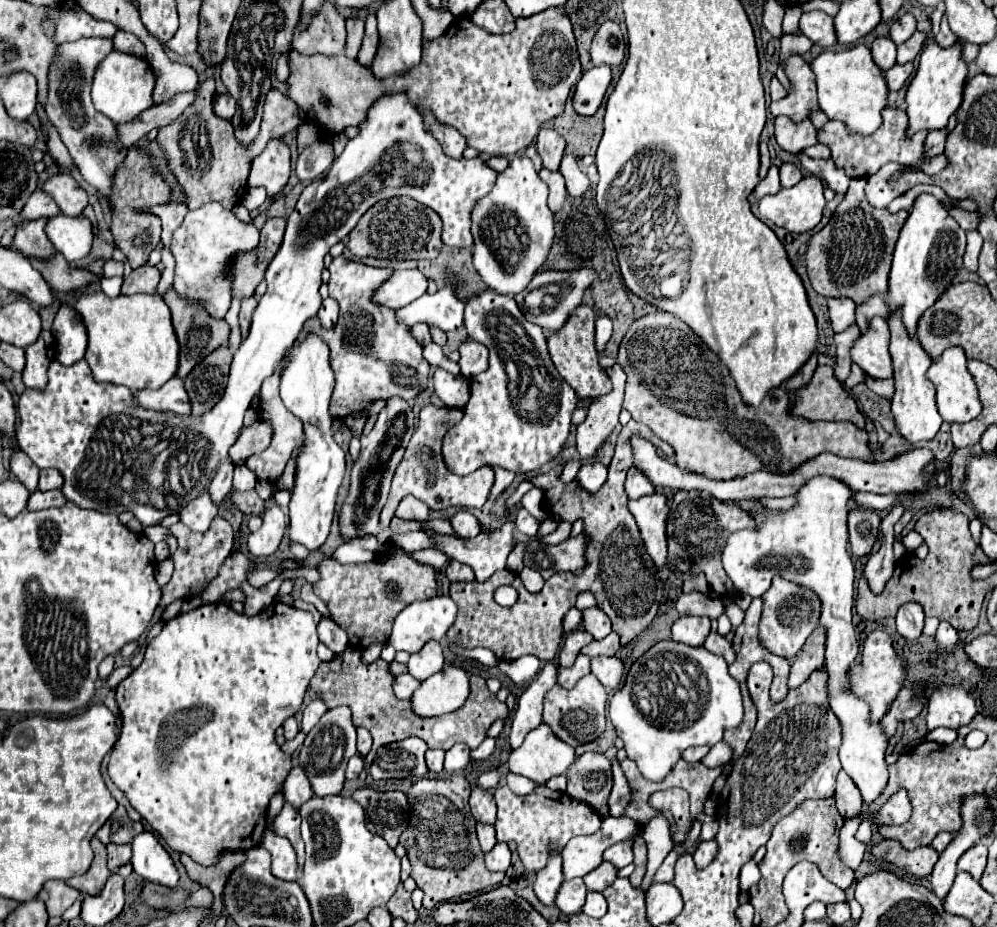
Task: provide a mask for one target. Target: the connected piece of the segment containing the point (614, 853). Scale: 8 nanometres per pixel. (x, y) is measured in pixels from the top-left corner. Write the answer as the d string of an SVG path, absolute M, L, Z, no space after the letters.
M633 839L627 841L619 841L615 845L611 845L605 853L603 853L605 861L611 861L611 865L615 865L617 869L633 863Z

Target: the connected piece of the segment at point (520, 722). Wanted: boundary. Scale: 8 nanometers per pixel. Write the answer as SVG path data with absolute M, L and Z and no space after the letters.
M547 663L537 679L525 689L525 693L519 697L517 709L511 719L511 733L509 733L509 745L511 749L517 749L525 735L541 725L541 713L543 713L543 695L557 683L557 665Z

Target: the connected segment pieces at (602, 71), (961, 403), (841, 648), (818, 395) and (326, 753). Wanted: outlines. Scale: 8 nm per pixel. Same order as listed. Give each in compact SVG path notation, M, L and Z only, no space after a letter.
M607 65L591 67L589 71L585 71L575 85L573 109L583 117L595 115L603 103L609 83L611 83L611 69Z
M951 347L947 349L937 363L933 363L927 371L927 379L933 381L937 389L937 407L947 423L967 423L975 419L981 413L981 401L977 397L977 387L973 377L967 373L967 357L961 347Z
M827 475L811 477L799 491L797 503L781 513L769 515L761 525L757 525L751 533L735 531L725 543L721 553L723 569L727 577L733 581L739 593L749 593L751 597L761 597L775 575L785 577L797 585L809 587L821 597L823 611L819 625L827 629L827 663L825 671L829 675L827 693L829 707L837 715L841 725L841 747L839 761L843 771L855 781L861 791L863 801L873 803L887 785L887 735L879 723L869 721L869 705L857 697L849 687L849 667L857 657L857 637L851 621L853 609L853 561L848 552L847 520L851 489L847 483L837 481Z
M817 367L811 381L795 391L791 415L823 417L823 421L851 421L859 429L865 427L865 417L857 409L855 399L845 387L833 379L831 367Z
M347 707L329 709L321 717L319 725L315 725L315 729L311 729L311 733L307 735L303 749L299 753L299 763L307 771L313 793L317 797L341 793L343 783L345 783L345 767L353 755L357 755L357 749L355 749L355 725L351 723L351 709L347 709Z

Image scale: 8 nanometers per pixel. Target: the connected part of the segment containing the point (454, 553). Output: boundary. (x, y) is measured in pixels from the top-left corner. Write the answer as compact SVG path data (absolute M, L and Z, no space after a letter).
M505 523L499 531L481 531L477 537L473 539L461 539L461 537L447 537L447 535L439 535L431 529L427 529L427 535L433 539L433 547L441 553L447 555L447 559L453 559L453 561L459 561L459 563L465 563L473 569L475 573L475 581L479 583L485 583L495 571L503 569L505 567L505 561L507 561L507 555L509 551L515 547L515 541L511 537L515 529L515 523Z

